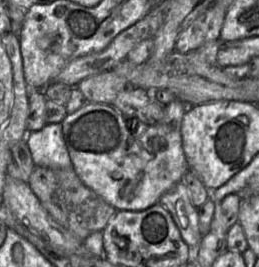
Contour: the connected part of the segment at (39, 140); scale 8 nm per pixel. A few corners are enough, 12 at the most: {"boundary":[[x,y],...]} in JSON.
{"boundary":[[61,123],[29,132],[35,166],[72,168]]}

